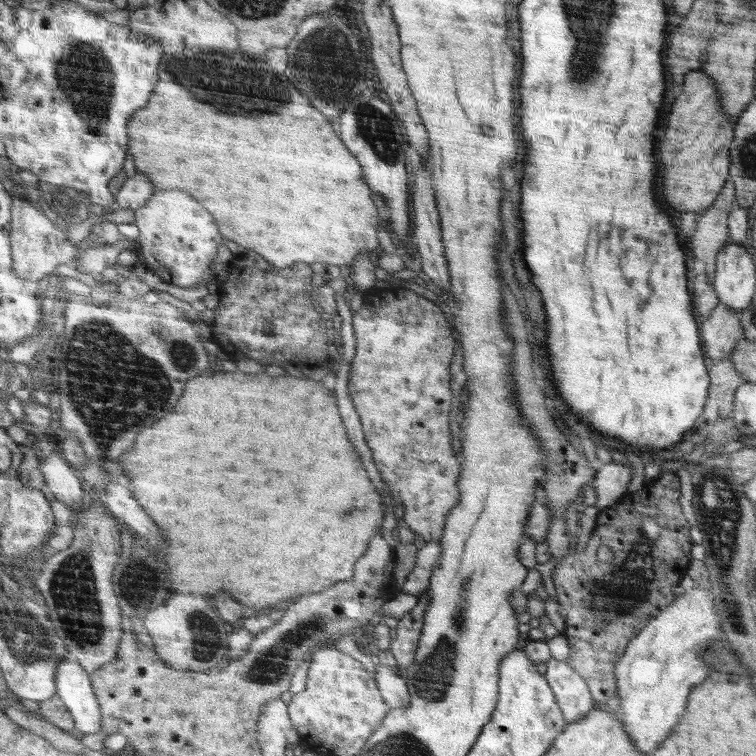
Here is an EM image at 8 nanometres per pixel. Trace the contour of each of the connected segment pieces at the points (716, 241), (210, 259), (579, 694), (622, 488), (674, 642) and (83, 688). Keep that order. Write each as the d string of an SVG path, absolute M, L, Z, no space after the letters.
M732 181L719 192L718 198L700 216L692 238L692 254L698 261L704 262L709 284L715 282L715 264L717 254L729 242L729 215L736 207L736 189Z
M158 190L146 203L144 208L136 211L136 224L141 229L139 245L140 263L159 275L165 282L182 288L194 288L208 284L211 264L218 258L218 250L222 238L212 216L196 202L195 196L190 196L185 190Z
M551 658L547 661L545 675L563 711L566 724L584 718L593 709L593 699L586 681L568 662Z
M611 460L610 464L605 464L597 470L596 480L593 482L597 498L595 507L599 512L616 505L620 499L623 499L628 493L627 487L634 473L615 460Z
M697 583L689 591L676 596L664 610L650 620L646 627L627 644L626 651L615 664L614 675L618 681L618 702L620 702L619 720L623 721L624 732L631 737L635 748L641 752L652 752L658 748L662 740L670 734L670 730L678 724L684 714L691 690L706 678L709 666L703 661L703 650L710 644L726 638L723 634L721 620L717 615L714 596L701 589Z
M66 657L57 672L58 695L72 711L77 722L76 733L89 735L103 730L102 707L88 672L77 657Z

